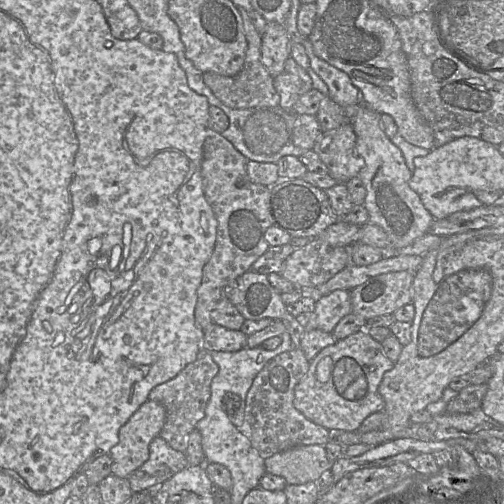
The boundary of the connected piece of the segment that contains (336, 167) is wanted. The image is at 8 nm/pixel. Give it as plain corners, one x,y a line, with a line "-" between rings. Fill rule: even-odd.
349,122
336,129
323,131
313,150
328,168
328,174
338,183
359,176
364,160
356,150
356,134

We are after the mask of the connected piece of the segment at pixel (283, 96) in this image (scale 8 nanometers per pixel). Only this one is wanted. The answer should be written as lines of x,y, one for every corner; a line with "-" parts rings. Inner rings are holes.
292,56
286,60
282,73
273,80
280,96
279,106
286,111
293,112
293,106
297,100
313,88
308,72

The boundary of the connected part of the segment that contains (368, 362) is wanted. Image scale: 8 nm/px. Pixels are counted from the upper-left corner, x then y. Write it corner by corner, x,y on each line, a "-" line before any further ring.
366,329
360,330
344,339
336,341
336,343
322,349
315,358
310,361
310,367
306,376
297,384
294,390
294,406
302,413
308,420
322,426
328,430
341,431
357,431
362,422
371,414
382,411
385,407
385,401
379,393
379,386
384,377
385,372
390,371
395,366
395,362
391,361
384,353
380,342
373,339

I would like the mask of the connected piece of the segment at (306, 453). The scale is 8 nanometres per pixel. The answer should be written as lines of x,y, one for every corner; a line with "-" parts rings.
323,445
299,446
265,459
267,473
283,477
287,484
295,485
317,481
333,463

